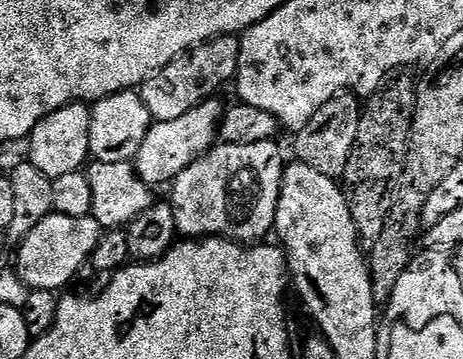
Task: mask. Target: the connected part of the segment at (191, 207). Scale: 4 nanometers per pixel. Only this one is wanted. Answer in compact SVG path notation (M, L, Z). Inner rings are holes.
M276 141L266 143L246 143L245 145L217 144L182 171L171 182L172 198L170 204L174 211L176 232L184 239L203 239L223 237L237 243L256 243L267 233L273 232L276 224L276 208L280 194L280 181L284 177L285 158L280 158L279 144Z

